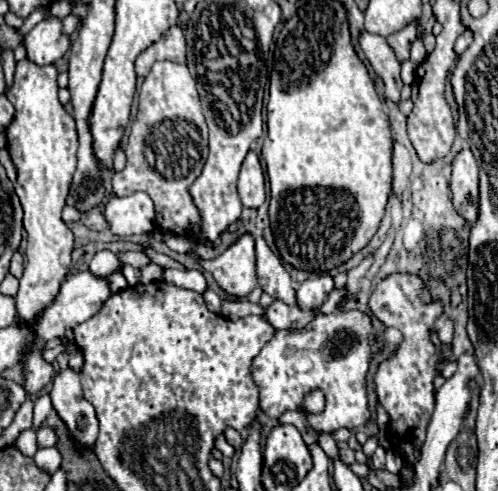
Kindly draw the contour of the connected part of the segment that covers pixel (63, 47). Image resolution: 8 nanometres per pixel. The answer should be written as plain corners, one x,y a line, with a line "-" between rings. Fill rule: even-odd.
58,18
42,20
24,36
24,48
28,60
46,66
60,60
68,50
68,36
62,34
62,22

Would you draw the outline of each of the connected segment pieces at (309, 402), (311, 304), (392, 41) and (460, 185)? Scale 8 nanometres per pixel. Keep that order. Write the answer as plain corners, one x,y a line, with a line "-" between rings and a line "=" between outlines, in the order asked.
314,390
312,394
308,394
304,400
304,408
308,412
314,412
314,414
322,412
324,410
324,394
320,390
=
318,274
308,278
296,290
296,304
304,310
316,310
328,298
328,292
334,290
334,280
330,274
=
418,22
410,24
404,30
400,30
400,32
396,32
396,34
392,34
392,36
386,38
388,44
390,44
390,48
396,54
398,62
406,62
408,60
408,56
410,56
410,44
416,40
416,26
418,26
=
464,146
452,162
450,190
452,190
452,202
456,212
464,216
464,220
474,224
478,216
478,198
480,198
478,196
478,164
468,146

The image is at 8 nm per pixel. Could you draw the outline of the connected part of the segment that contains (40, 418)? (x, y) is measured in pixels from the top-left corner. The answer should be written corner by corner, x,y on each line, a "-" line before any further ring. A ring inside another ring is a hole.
42,392
42,396
38,396
34,402
34,420
32,420
34,428
40,428
50,412
52,412
50,396
48,396
48,392

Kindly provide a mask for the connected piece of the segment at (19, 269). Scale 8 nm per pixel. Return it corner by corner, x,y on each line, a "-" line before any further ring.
16,251
12,256
9,272
17,279
22,277
24,272
24,258
18,251

